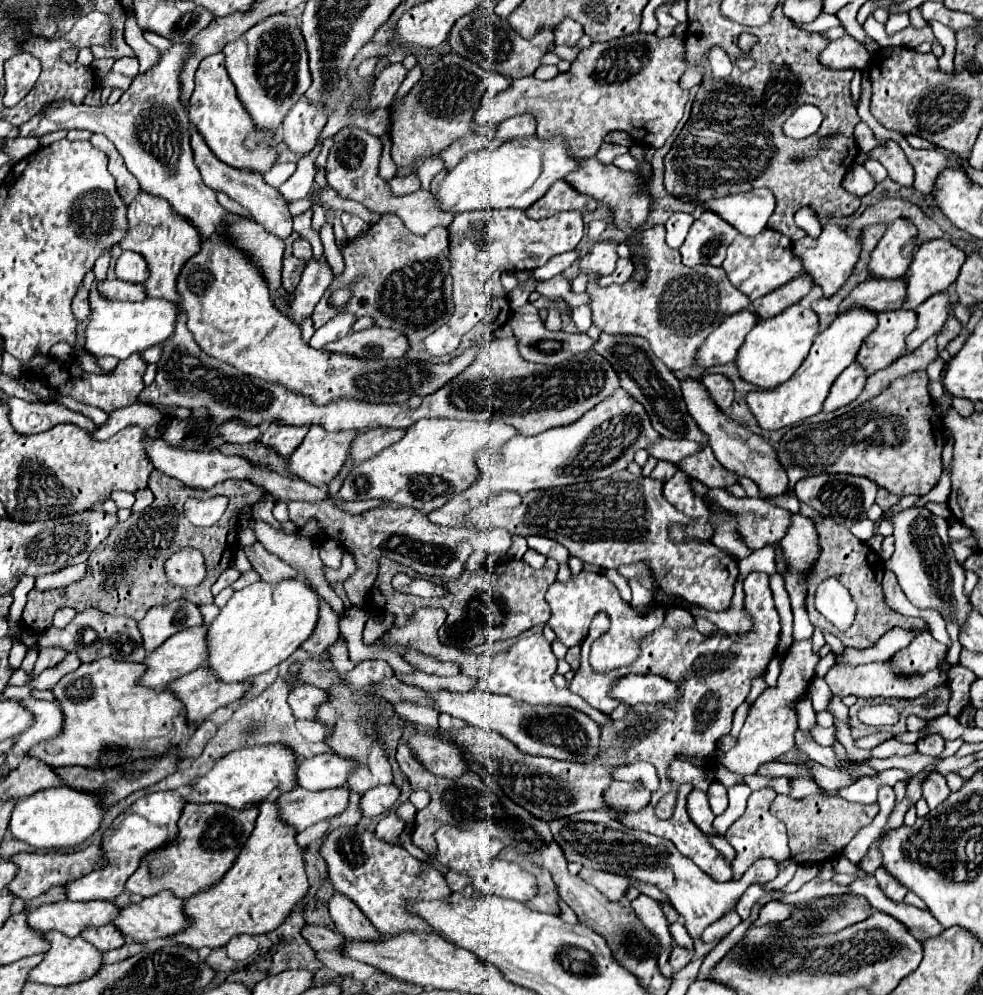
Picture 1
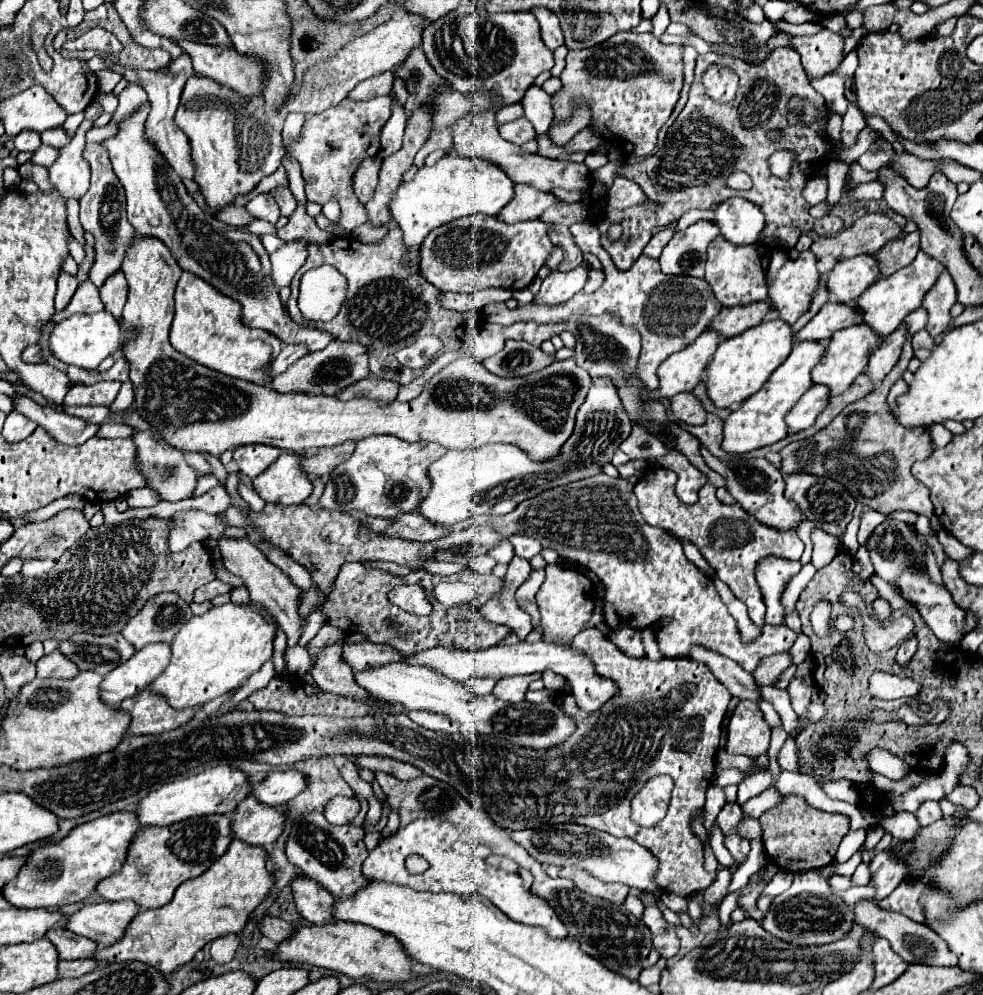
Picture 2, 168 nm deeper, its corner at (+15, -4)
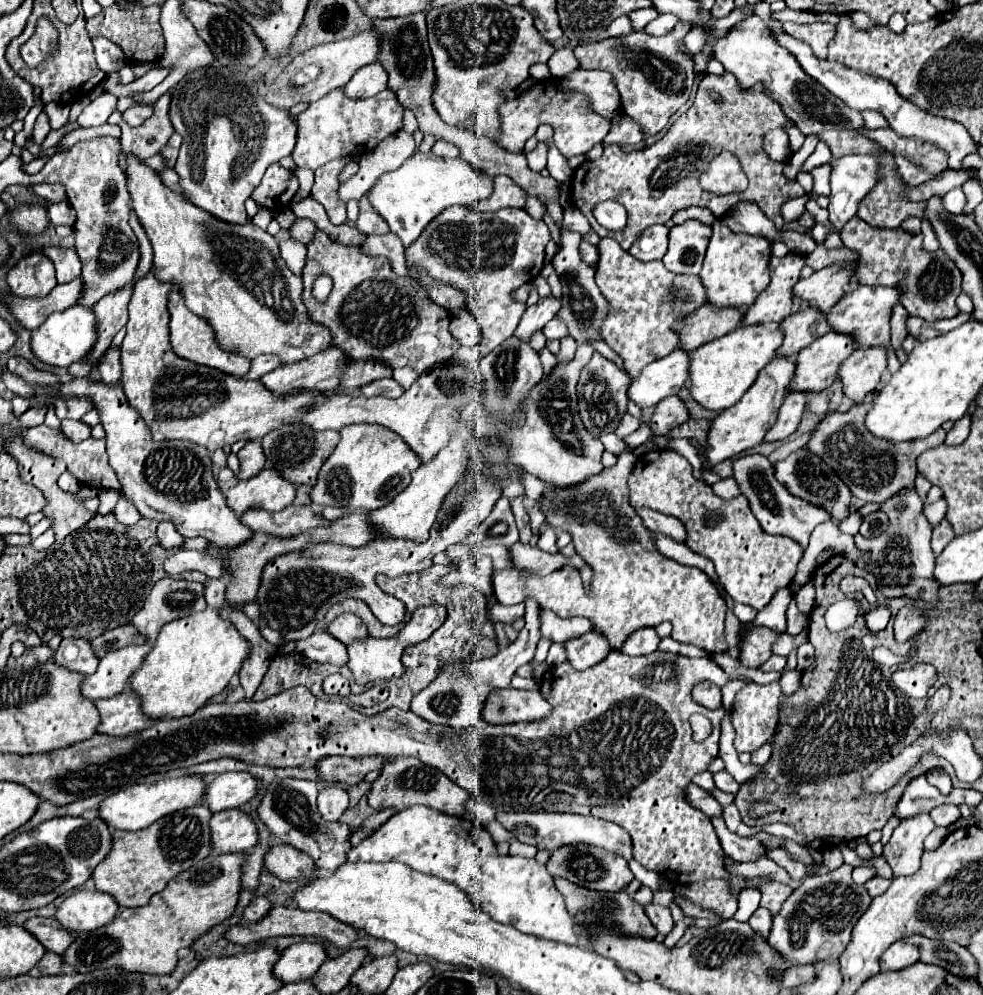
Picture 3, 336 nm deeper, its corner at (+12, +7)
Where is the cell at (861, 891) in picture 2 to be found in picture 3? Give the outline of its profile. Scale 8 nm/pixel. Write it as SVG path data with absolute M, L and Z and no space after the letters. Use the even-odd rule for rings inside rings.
M873 877L871 881L865 883L867 891L871 893L871 897L877 897L877 895L885 893L889 889L889 885L891 885L891 881L889 879L883 879L883 877Z

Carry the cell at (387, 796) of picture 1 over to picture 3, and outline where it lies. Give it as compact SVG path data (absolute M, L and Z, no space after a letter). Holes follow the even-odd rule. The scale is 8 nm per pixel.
M325 785L317 797L317 811L325 821L337 821L349 807L349 795L339 785Z

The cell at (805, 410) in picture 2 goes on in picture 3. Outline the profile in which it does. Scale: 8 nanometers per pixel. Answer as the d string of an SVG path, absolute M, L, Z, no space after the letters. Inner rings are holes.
M789 393L779 407L777 421L767 431L763 443L775 443L781 439L787 439L791 433L795 433L805 409L805 393Z

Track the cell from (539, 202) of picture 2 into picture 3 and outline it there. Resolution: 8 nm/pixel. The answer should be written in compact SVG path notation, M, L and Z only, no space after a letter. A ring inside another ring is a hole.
M497 175L493 179L493 193L471 205L473 211L499 211L505 207L525 207L525 191L509 177Z

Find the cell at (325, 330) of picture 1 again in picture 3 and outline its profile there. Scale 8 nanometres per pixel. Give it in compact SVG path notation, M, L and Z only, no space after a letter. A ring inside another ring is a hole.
M259 355L255 359L251 359L251 367L249 371L241 377L241 379L261 379L265 373L273 371L279 367L279 361L275 361L275 357L267 357L267 355Z

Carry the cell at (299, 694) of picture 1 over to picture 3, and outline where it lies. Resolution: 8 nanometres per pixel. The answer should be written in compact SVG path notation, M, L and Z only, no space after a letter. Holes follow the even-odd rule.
M177 551L175 555L167 557L163 563L163 569L169 575L177 575L183 571L201 571L207 577L223 577L223 565L215 557L215 553L203 553L203 551Z

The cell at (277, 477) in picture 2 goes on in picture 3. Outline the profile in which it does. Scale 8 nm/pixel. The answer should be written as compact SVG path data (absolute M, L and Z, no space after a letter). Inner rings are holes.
M263 469L257 477L239 481L231 491L227 491L227 505L241 517L249 509L283 511L295 499L295 485L283 481L275 469Z

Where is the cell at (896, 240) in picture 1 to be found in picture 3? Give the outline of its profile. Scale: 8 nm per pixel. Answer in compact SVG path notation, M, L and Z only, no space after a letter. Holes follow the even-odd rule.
M827 267L795 283L793 295L819 309L821 313L827 313L843 297L843 289L845 285L849 285L853 275L855 269L851 269L851 273L843 273L843 269Z

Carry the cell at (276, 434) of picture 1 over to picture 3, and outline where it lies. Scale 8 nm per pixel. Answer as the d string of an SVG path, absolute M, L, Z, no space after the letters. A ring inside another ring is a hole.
M249 441L237 453L237 457L239 457L239 463L241 463L237 479L251 479L265 467L265 457L263 457L263 451L259 449L259 441Z

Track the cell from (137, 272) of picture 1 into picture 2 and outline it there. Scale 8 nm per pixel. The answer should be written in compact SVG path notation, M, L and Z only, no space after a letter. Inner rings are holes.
M122 270L108 276L100 288L100 298L104 302L104 308L108 312L112 312L114 316L122 316L126 294L128 294L128 282L126 282Z

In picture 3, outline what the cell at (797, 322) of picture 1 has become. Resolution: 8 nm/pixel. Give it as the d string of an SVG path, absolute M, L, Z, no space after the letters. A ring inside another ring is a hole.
M751 325L751 327L737 327L731 333L697 347L695 353L691 353L689 361L687 389L691 393L691 399L695 399L703 409L715 413L729 409L753 385L759 371L775 357L775 351L779 349L781 343L783 343L783 333L779 329L769 331L763 325Z

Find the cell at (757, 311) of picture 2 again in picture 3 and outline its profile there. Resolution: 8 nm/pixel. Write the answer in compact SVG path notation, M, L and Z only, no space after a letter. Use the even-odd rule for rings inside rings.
M703 305L695 309L695 313L687 315L683 321L675 323L671 329L679 333L677 347L691 353L699 345L723 337L731 329L739 327L741 319L741 309L711 309L711 305Z

